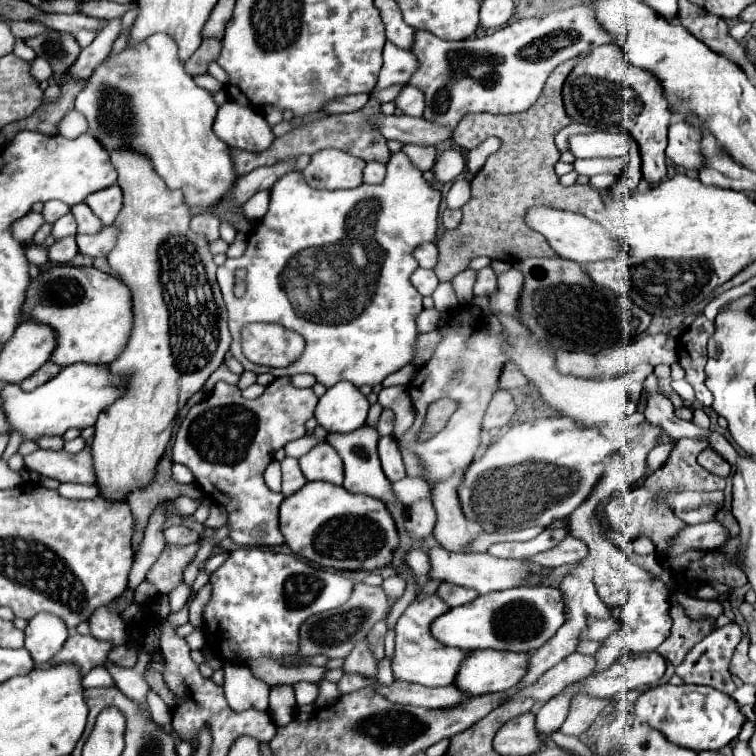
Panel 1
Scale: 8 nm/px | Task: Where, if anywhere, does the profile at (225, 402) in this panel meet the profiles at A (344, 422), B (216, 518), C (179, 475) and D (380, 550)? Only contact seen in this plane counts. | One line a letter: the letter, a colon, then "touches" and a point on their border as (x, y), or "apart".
A: touches (315, 407)
B: touches (224, 508)
C: touches (187, 467)
D: touches (278, 521)

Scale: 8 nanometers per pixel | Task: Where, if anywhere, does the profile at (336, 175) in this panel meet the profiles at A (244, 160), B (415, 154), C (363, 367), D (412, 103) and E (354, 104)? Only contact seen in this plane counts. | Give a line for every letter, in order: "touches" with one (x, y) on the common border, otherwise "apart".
A: touches (341, 150)
B: apart
C: touches (327, 188)
D: apart
E: apart

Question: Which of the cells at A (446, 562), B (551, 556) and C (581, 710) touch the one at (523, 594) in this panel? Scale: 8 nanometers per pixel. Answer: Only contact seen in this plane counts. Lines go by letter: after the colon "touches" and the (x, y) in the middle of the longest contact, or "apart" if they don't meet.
A: touches (500, 590)
B: apart
C: apart

